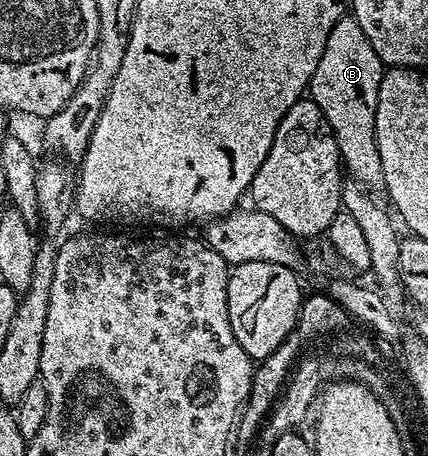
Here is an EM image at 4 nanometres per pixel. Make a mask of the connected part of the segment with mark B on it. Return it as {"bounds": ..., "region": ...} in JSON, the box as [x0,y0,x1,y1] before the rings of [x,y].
{"bounds":[309,16,385,188],"region":[[[345,16],[333,24],[333,32],[329,32],[329,40],[325,40],[325,52],[321,52],[321,60],[317,60],[317,68],[311,77],[309,98],[324,113],[325,120],[331,125],[339,156],[350,177],[362,186],[377,188],[383,186],[383,169],[381,168],[381,152],[375,135],[375,113],[377,112],[377,96],[381,88],[381,80],[385,73],[385,63],[373,52],[373,44],[361,32],[361,24],[357,24],[354,16]]]}

